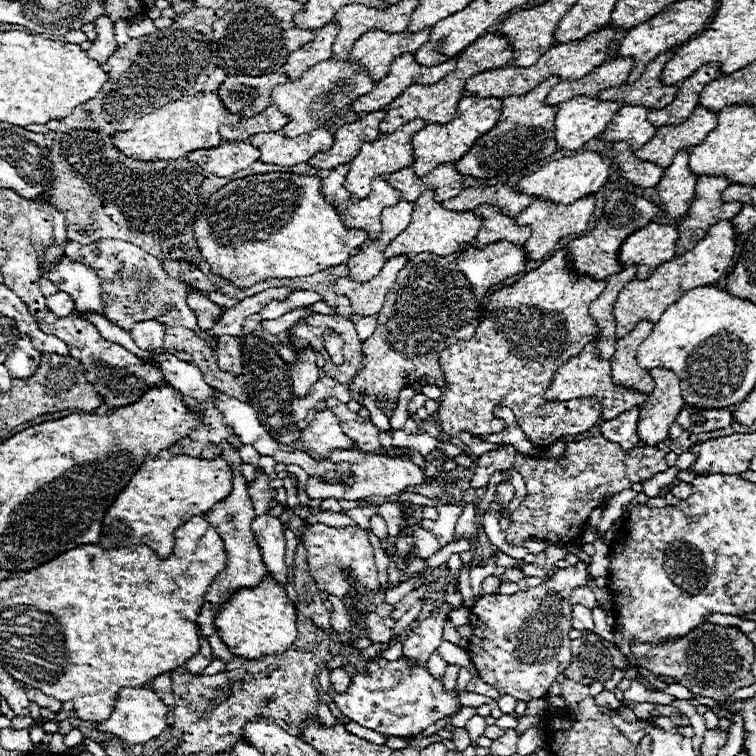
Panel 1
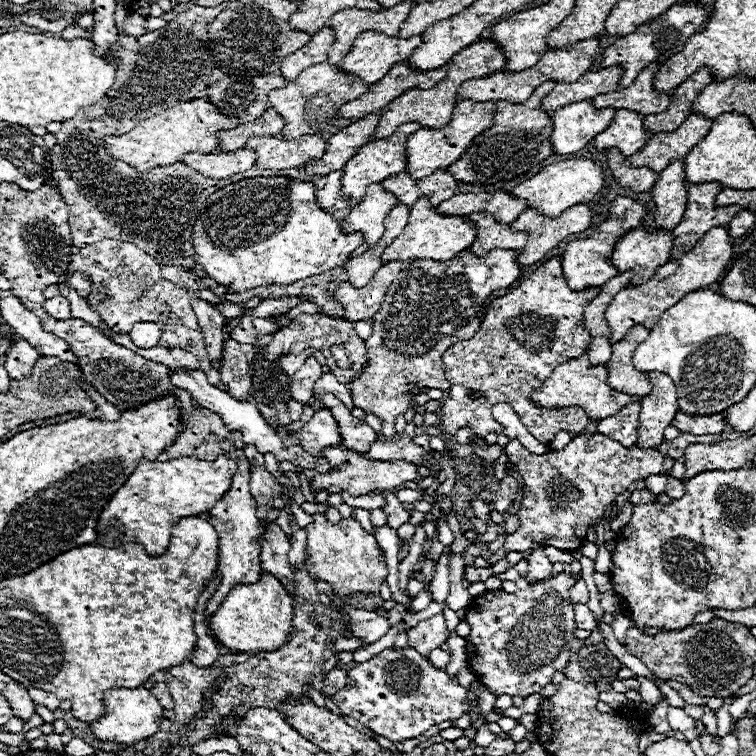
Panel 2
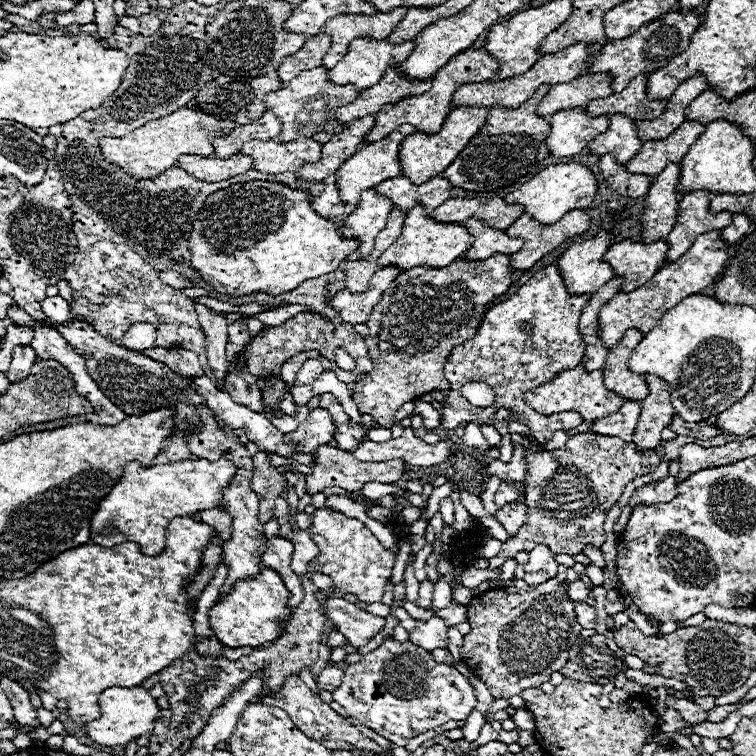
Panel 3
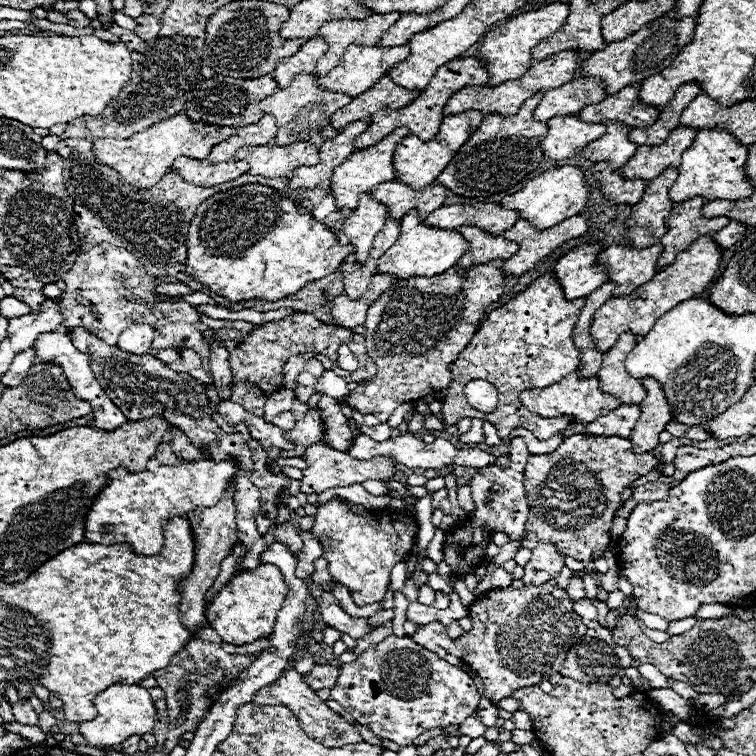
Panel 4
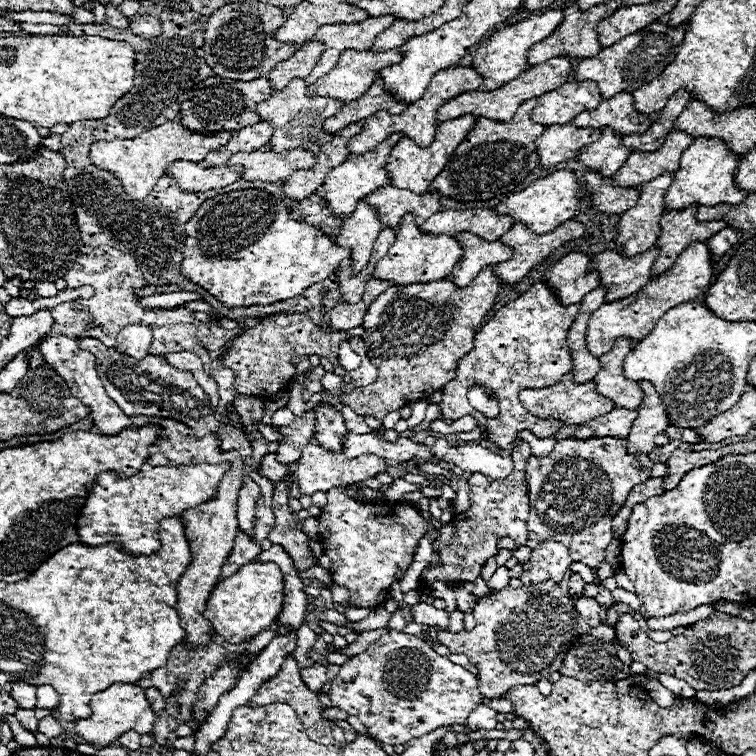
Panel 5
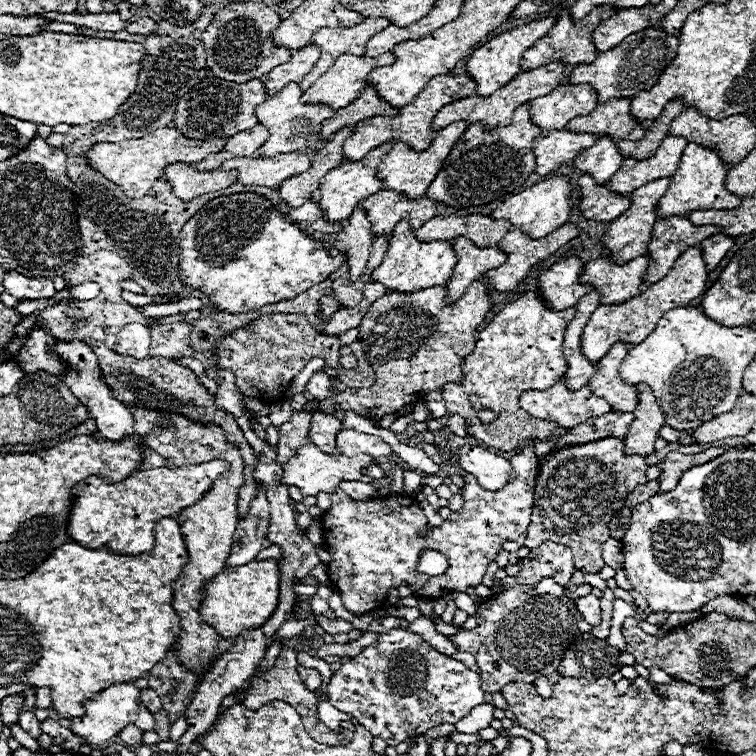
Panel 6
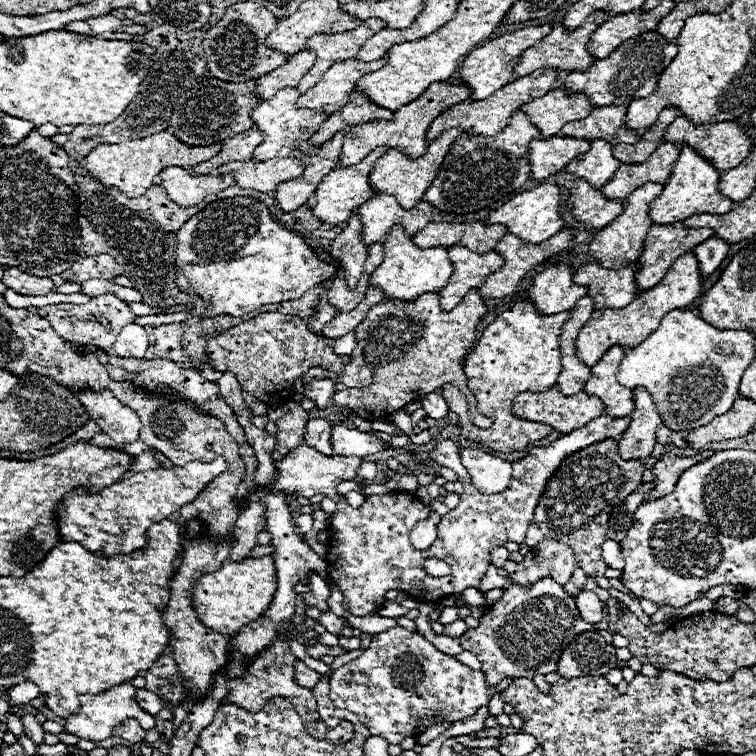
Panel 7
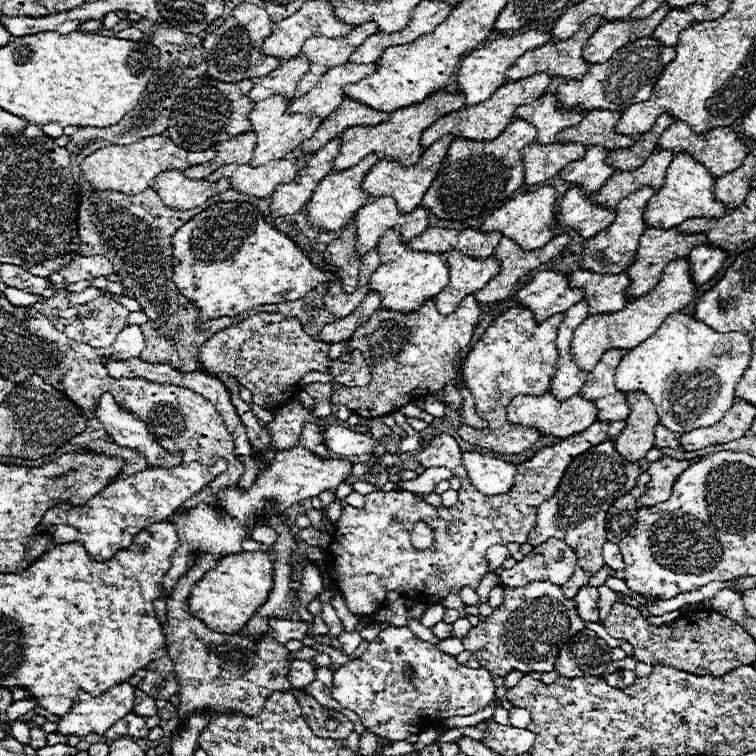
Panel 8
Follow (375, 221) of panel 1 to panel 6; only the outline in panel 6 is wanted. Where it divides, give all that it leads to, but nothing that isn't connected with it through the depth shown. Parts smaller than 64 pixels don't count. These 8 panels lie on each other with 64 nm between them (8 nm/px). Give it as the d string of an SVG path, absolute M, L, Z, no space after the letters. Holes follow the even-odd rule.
M356 208L350 214L348 224L336 236L334 248L346 254L346 264L348 264L350 280L356 282L364 274L366 262L370 258L370 248L372 248L370 222L366 220L366 214L364 214L362 208Z

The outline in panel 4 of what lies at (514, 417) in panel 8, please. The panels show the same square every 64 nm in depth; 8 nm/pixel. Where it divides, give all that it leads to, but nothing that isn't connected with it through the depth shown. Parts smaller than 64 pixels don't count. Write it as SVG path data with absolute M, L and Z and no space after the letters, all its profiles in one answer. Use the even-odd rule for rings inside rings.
M574 370L572 374L564 376L560 382L548 386L548 388L528 388L520 394L520 402L532 410L534 414L542 416L542 418L556 418L556 416L570 416L574 422L582 422L588 424L604 414L610 414L612 410L616 410L616 406L620 406L620 402L616 398L612 398L610 394L600 392L600 382L598 376L580 380L578 378L578 370Z

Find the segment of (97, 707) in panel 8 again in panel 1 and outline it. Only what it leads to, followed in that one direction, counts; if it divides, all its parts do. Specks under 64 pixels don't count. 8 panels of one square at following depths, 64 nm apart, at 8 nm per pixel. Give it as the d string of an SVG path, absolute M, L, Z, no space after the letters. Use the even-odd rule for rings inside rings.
M128 688L120 690L118 698L114 702L114 710L108 720L96 722L96 730L100 732L110 732L118 736L124 744L134 746L134 744L146 744L154 736L162 734L166 728L166 714L170 712L170 706L164 706L164 702L148 688Z

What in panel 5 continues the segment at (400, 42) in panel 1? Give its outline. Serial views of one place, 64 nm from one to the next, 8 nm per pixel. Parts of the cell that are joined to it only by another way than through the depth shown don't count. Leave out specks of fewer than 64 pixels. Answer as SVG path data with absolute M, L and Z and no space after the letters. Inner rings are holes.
M346 50L340 56L340 62L324 78L318 78L312 86L308 86L308 96L324 96L324 98L328 96L328 98L336 98L336 100L348 104L348 102L360 98L370 88L370 84L376 80L376 74L380 68L398 64L400 60L402 58L400 58L398 50L386 50L384 54L372 54L372 50L366 50L366 52Z

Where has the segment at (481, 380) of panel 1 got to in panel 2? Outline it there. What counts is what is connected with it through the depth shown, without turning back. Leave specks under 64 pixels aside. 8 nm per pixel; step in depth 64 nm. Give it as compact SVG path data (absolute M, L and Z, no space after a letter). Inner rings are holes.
M560 258L548 260L530 278L526 278L510 294L490 302L490 308L474 338L450 346L442 356L444 374L450 382L450 394L442 398L440 424L446 434L456 434L456 394L466 390L482 390L486 396L480 400L464 398L460 406L460 422L472 428L474 434L486 436L490 430L504 432L504 426L492 418L490 408L498 402L510 404L522 418L522 424L542 444L550 444L552 438L564 430L578 434L586 428L590 418L580 407L564 407L564 410L540 410L530 406L528 396L540 388L556 366L580 358L588 346L590 334L584 330L584 308L596 298L598 288L572 292L566 286Z

